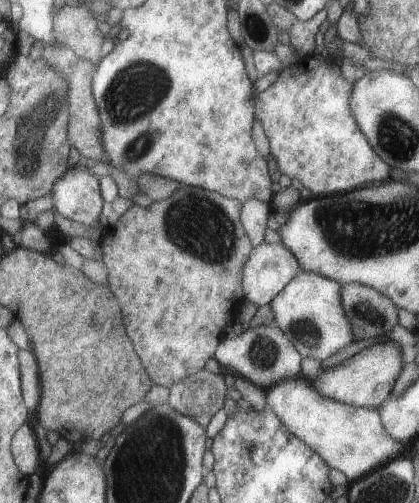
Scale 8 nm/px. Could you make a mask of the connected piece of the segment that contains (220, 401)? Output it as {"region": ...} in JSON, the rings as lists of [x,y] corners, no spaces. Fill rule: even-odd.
{"region":[[[204,369],[196,374],[192,374],[192,376],[188,378],[184,378],[184,380],[178,382],[176,386],[173,386],[171,390],[172,406],[174,406],[178,412],[182,412],[184,416],[194,418],[196,422],[200,422],[204,428],[208,429],[216,414],[224,410],[230,388],[228,388],[228,384],[226,384],[226,371],[223,370],[215,374],[214,372],[210,372],[210,370]]]}

